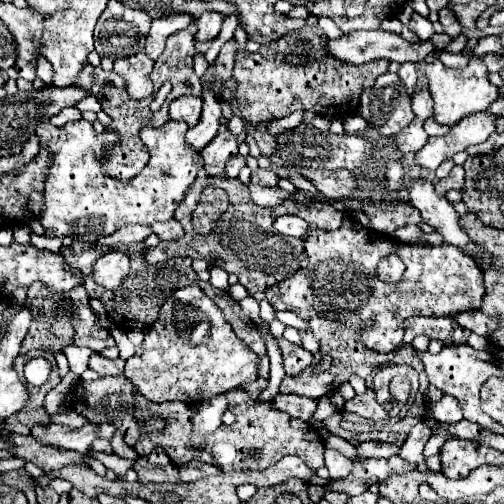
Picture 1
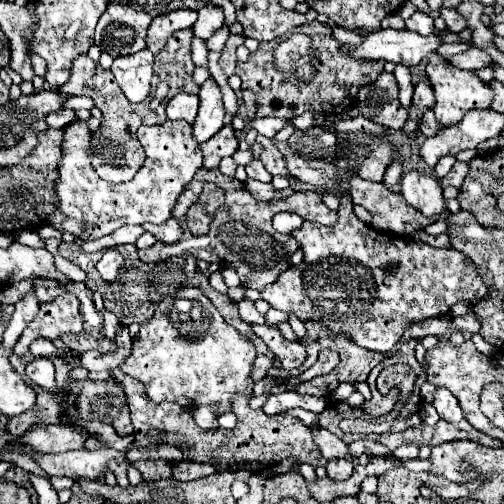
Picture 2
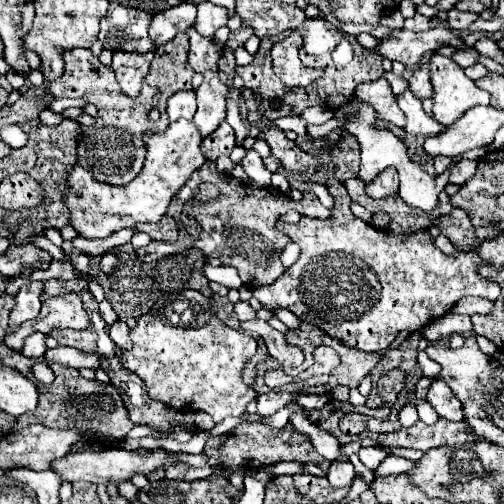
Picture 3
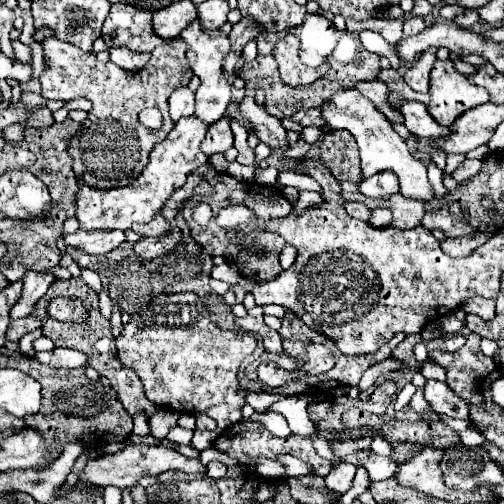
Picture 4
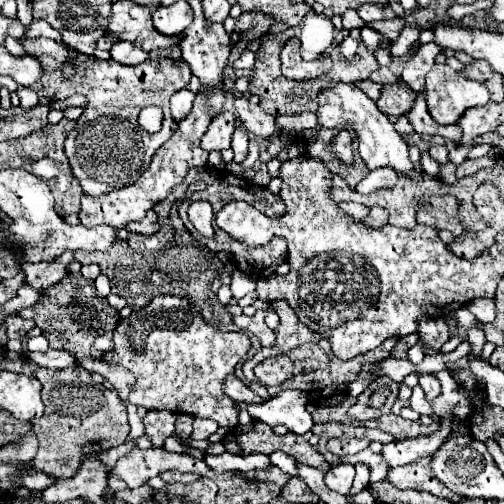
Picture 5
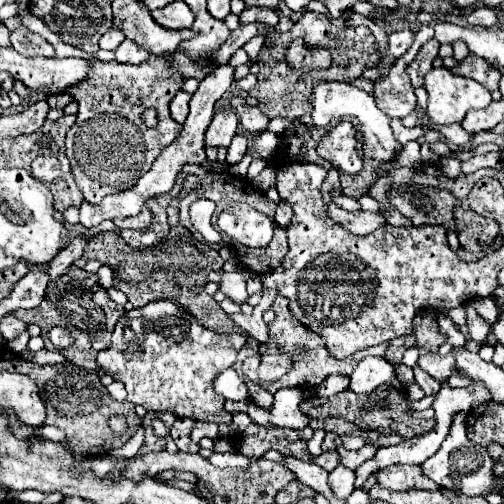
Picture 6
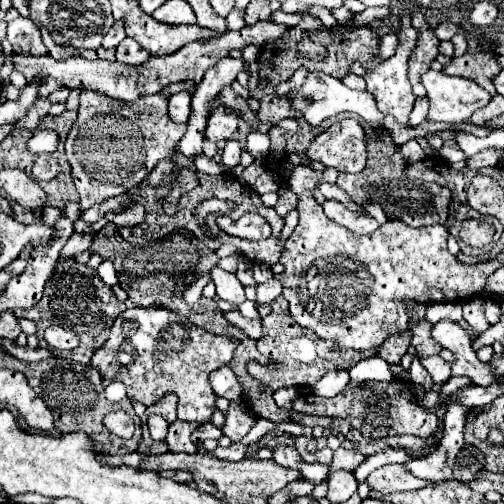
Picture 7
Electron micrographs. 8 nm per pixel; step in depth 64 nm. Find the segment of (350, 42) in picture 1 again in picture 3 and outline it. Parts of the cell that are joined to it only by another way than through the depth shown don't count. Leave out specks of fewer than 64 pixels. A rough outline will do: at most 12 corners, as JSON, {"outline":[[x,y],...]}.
{"outline":[[450,28],[396,30],[378,54],[404,66],[442,46],[468,50]]}

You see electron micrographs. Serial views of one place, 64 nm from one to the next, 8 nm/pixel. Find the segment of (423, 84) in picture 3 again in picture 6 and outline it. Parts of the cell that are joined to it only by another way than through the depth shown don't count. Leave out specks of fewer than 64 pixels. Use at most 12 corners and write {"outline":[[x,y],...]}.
{"outline":[[426,42],[408,64],[414,88],[438,56],[440,42]]}

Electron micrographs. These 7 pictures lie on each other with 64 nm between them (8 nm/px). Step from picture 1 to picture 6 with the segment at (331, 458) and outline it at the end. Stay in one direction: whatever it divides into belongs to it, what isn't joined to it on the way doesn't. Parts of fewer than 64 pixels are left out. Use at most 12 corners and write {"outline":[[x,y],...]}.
{"outline":[[336,466],[328,476],[334,496],[346,500],[354,492],[354,472]]}

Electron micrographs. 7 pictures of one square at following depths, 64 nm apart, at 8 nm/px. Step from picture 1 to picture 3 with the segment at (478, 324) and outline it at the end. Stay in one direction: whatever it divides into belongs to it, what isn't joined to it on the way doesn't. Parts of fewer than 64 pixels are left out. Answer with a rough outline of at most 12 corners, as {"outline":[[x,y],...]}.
{"outline":[[448,312],[422,330],[422,338],[438,342],[454,332],[470,332],[466,314]]}

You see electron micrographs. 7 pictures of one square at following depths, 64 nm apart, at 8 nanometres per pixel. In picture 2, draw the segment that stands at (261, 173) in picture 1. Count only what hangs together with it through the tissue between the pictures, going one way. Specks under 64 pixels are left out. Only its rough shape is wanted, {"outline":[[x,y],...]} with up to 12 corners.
{"outline":[[256,158],[246,164],[246,174],[260,182],[270,182],[262,160]]}

